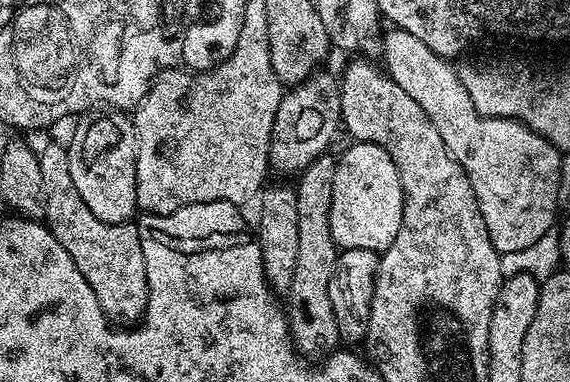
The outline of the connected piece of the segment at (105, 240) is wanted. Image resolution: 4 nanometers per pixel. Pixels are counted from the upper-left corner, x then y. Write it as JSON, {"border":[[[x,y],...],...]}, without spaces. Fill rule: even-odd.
{"border":[[[63,144],[48,145],[41,148],[39,154],[44,192],[43,220],[48,230],[58,243],[62,243],[70,259],[74,259],[81,278],[90,283],[104,316],[116,323],[139,322],[148,305],[148,280],[139,228],[132,223],[115,225],[98,219],[98,215],[82,203],[82,195],[78,195],[78,187],[74,187],[74,179],[70,179],[70,159]]]}

